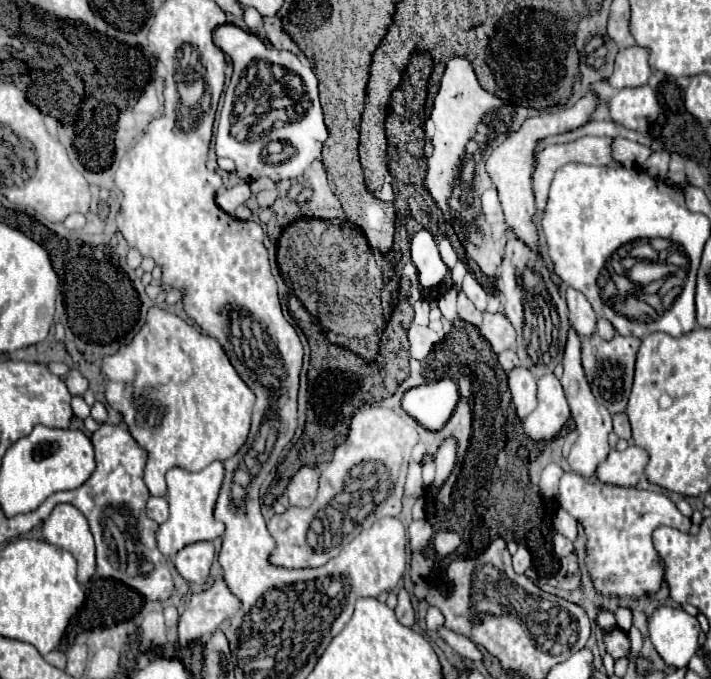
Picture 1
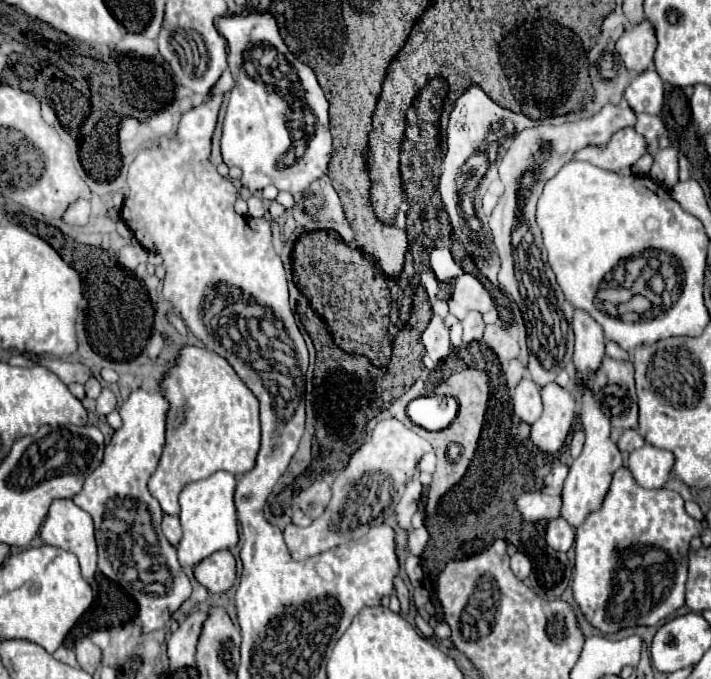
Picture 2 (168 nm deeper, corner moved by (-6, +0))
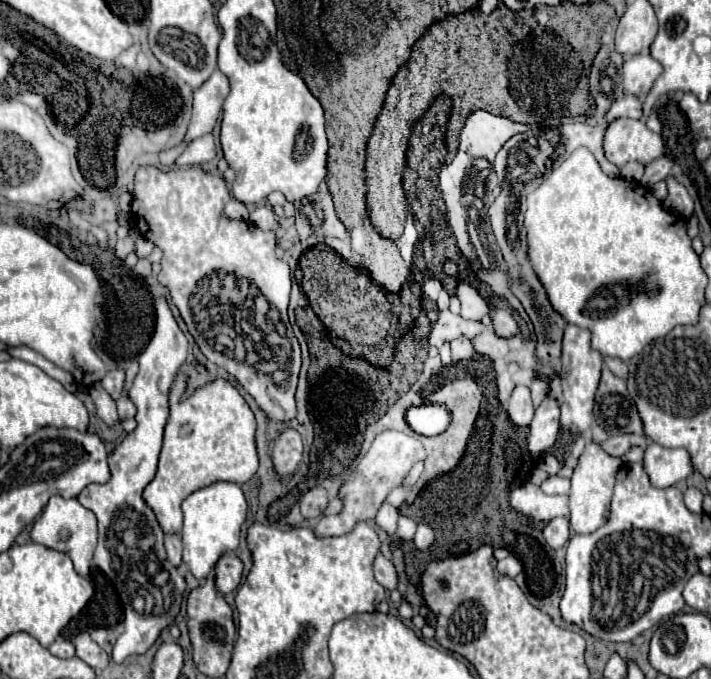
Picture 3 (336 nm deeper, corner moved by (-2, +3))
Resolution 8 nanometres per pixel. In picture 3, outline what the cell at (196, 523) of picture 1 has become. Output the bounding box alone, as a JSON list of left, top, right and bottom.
[183,482,247,578]

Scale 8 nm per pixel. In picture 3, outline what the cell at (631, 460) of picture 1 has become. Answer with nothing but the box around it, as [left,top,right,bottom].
[643,442,693,488]

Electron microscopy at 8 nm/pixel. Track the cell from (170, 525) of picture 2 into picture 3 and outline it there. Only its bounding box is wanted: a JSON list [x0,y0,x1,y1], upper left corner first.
[165,534,181,566]

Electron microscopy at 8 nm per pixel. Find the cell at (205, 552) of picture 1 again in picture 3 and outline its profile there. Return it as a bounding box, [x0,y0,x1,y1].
[213,554,243,594]

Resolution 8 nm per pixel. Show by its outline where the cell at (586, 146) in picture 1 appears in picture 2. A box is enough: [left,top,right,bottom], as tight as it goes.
[577,127,649,173]

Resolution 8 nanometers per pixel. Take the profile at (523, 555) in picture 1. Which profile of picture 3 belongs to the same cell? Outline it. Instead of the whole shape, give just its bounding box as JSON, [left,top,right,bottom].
[497,554,523,578]

